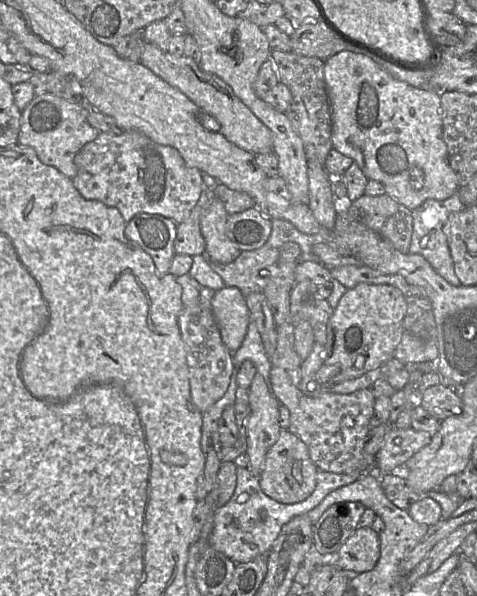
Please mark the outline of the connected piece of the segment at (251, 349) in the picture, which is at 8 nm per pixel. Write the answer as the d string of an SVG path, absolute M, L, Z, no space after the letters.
M250 319L248 329L241 347L234 354L236 370L245 360L250 360L255 365L257 373L260 373L270 391L271 362L266 354L264 344L254 320Z

